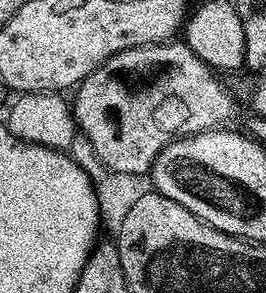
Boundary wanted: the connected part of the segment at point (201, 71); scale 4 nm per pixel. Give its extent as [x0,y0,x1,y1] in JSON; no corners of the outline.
[71,41,234,176]

